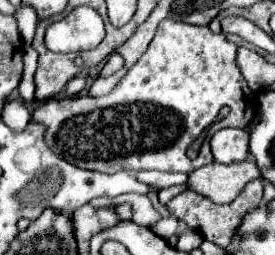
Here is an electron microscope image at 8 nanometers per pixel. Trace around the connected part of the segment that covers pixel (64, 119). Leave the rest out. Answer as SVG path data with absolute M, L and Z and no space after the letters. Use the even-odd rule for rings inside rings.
M163 20L157 28L155 38L151 40L145 54L137 60L137 64L119 80L119 84L105 96L81 96L81 98L51 98L43 102L35 112L33 120L47 126L45 142L57 156L63 160L85 168L97 170L105 174L115 172L139 172L139 170L163 170L163 172L193 172L199 166L205 166L214 161L209 140L211 134L205 136L199 156L187 158L187 148L199 134L211 124L211 130L217 128L245 128L257 114L257 98L248 87L239 66L237 66L237 44L229 42L225 34L213 34L207 26L193 26L179 20ZM229 106L230 112L221 120L215 122L219 110Z

